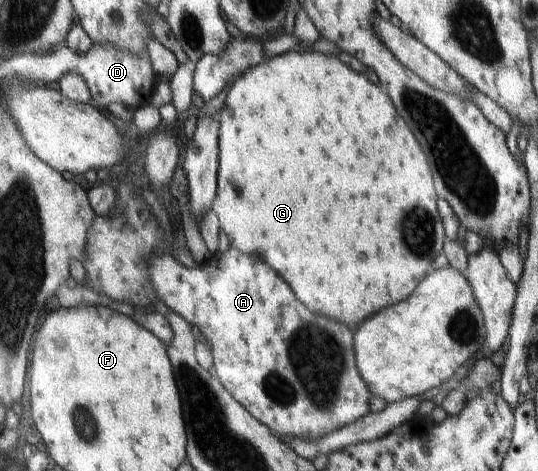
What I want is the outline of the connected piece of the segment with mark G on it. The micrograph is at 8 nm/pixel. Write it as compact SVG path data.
M291 50L281 56L265 59L251 67L241 78L237 77L225 98L225 104L220 108L218 189L212 206L219 218L220 230L225 232L231 247L245 254L261 256L275 272L279 272L279 276L285 278L285 282L309 310L345 324L359 324L367 316L379 312L377 308L389 308L409 298L423 277L434 270L431 258L443 253L446 238L441 216L437 212L437 192L433 188L427 158L409 126L401 122L391 98L381 88L381 85L375 86L364 74L351 70L348 64L343 64L335 56L325 56L313 50Z

